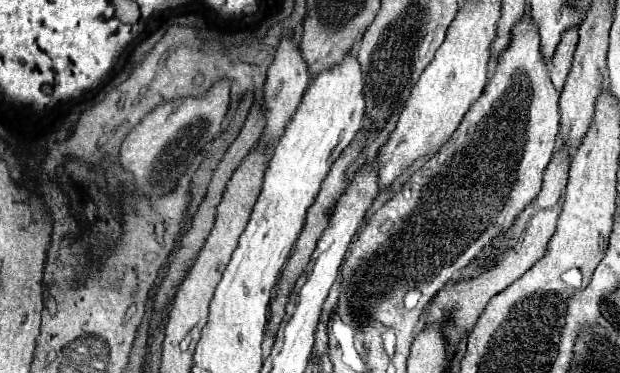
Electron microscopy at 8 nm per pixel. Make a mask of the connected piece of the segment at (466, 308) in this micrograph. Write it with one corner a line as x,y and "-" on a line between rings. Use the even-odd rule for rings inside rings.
557,148
555,152
557,154
553,154
553,160
549,162
549,166
545,170
543,188
541,188
539,196
535,198
535,202
529,204
527,210
523,210
523,214
519,214
519,218
515,220
515,224
507,232
503,232
489,246
483,248
483,252
463,270
463,276
459,278
459,282
447,284
435,296
435,300
429,308
427,320
435,322
435,320
443,318
443,314
449,312
449,318
453,322
449,338
451,338
453,346
455,346
455,342
465,338
467,332
475,326
475,322
481,316
487,302
497,292
507,288
511,282
521,278
543,256
543,252
547,248
547,242
555,232
557,216
559,216
561,204
565,200
565,182
567,182
567,172
569,172
569,162
571,162
569,156
567,156
567,150
-
557,166
561,166
561,168
557,168

